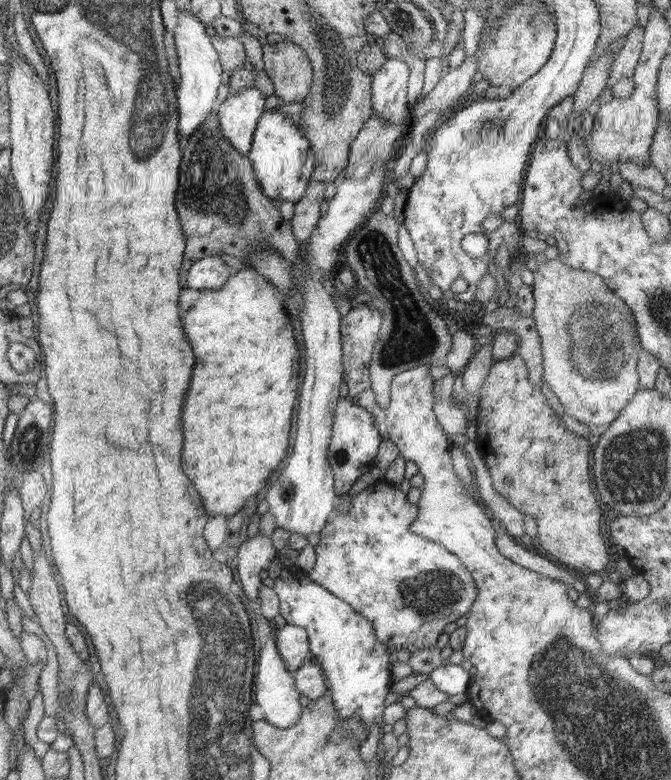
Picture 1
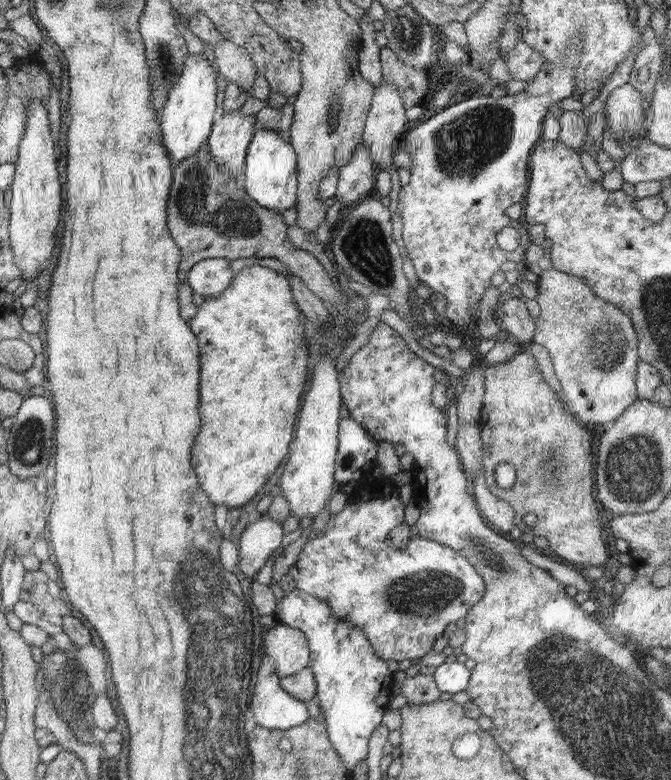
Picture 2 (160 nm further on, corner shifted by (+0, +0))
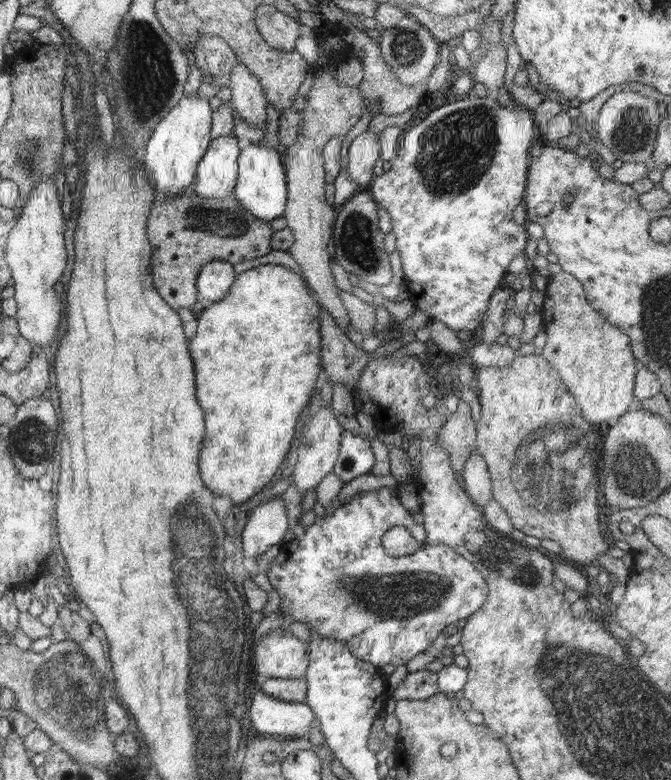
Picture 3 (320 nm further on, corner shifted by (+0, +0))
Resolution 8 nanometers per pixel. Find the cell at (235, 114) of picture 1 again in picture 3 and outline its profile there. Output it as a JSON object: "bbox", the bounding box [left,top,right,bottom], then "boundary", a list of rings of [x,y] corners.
{"bbox":[195,134,241,198],"boundary":[[[226,134],[214,138],[206,154],[198,162],[195,194],[200,198],[226,198],[235,190],[241,149],[236,135]]]}

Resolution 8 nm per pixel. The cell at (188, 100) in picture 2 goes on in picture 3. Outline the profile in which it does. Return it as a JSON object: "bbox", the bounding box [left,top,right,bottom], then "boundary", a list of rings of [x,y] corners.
{"bbox":[143,94,214,198],"boundary":[[[198,94],[191,97],[182,96],[178,105],[170,110],[166,117],[156,125],[145,146],[143,166],[148,171],[150,181],[154,181],[155,192],[162,198],[182,194],[197,174],[198,162],[206,154],[211,137],[211,122],[214,112],[209,100],[200,99]]]}

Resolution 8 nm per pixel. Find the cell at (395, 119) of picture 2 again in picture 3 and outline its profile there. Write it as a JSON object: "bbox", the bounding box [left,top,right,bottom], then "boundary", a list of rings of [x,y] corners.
{"bbox":[348,130,381,190],"boundary":[[[366,130],[354,138],[348,149],[348,175],[362,190],[371,184],[374,164],[381,155],[378,144],[380,134],[381,132],[368,133]]]}

